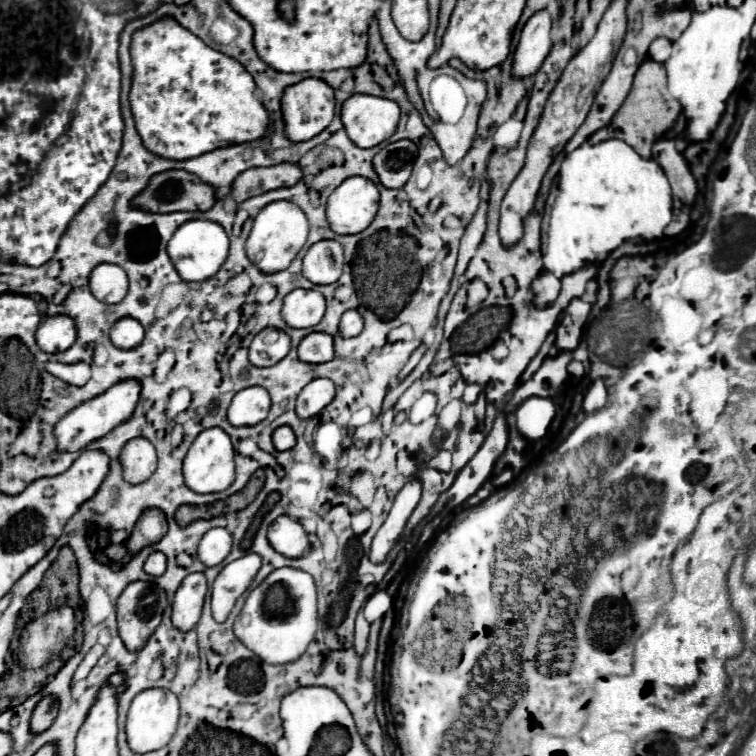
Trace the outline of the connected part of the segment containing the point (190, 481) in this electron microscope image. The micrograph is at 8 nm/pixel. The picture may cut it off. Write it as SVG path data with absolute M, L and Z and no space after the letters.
M220 427L204 429L192 443L182 467L184 482L194 493L216 493L224 491L234 481L234 447L230 437Z

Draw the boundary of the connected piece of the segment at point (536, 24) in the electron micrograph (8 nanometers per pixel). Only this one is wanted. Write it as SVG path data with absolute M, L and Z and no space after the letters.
M540 11L534 17L530 17L530 21L522 29L520 43L514 51L512 77L522 79L538 73L538 69L542 67L544 59L552 49L550 27L552 27L552 17L548 11Z

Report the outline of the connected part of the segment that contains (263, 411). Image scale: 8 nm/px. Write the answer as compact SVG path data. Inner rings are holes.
M248 387L234 395L230 409L228 409L228 421L234 427L246 427L256 425L262 419L266 419L270 411L270 395L262 387Z

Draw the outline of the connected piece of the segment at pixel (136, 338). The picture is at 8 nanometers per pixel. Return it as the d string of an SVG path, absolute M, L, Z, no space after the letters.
M122 317L122 319L118 319L112 325L110 339L120 349L132 349L132 347L142 343L144 327L136 319L132 319L132 317Z

